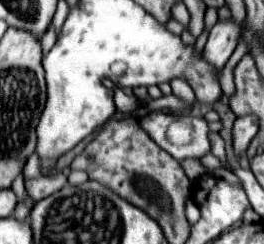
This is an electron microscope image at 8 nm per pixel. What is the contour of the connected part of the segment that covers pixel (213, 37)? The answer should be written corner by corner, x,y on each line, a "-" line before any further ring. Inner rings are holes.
231,19
227,23
215,23
215,27
209,31
209,39
203,49
203,59
213,67
215,77
221,77
221,71
237,45
239,33
241,29

